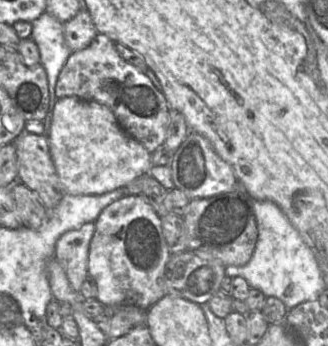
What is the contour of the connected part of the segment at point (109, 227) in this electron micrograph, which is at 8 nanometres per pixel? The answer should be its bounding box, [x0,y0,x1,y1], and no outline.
[87,195,171,311]

